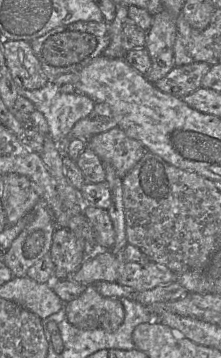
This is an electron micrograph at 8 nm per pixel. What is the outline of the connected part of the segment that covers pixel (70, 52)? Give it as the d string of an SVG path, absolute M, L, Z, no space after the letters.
M75 22L56 27L30 41L32 50L50 80L66 73L78 73L94 59L102 56L110 43L110 24L104 22Z

